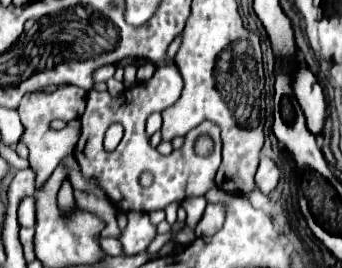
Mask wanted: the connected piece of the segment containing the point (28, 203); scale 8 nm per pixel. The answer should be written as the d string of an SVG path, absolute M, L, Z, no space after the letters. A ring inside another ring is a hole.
M28 196L19 204L19 224L21 226L33 226L36 221L35 198Z

